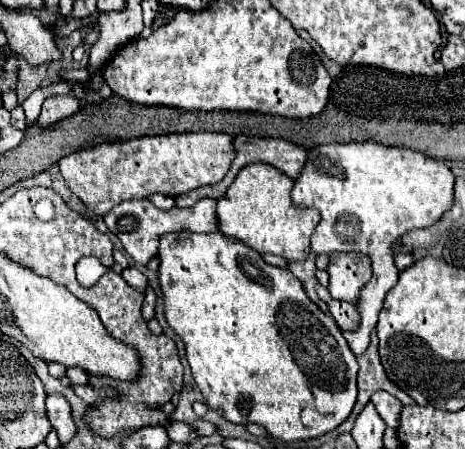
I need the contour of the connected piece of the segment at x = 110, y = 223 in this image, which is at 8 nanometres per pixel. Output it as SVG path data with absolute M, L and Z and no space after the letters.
M201 198L191 208L173 208L173 210L159 210L149 200L127 200L115 206L109 214L103 216L107 228L121 240L123 248L129 256L135 258L137 264L147 264L159 248L161 234L167 232L217 232L217 214L215 214L215 200Z

